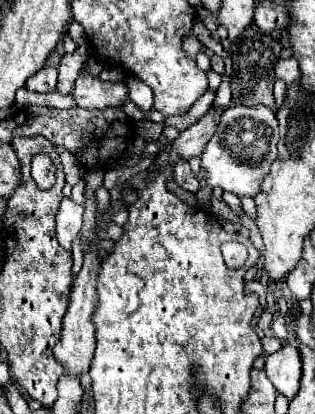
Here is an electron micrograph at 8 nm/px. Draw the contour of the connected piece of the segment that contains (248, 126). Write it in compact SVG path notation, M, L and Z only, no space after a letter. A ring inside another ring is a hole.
M230 106L222 112L218 128L204 152L200 154L204 180L210 188L222 188L232 192L238 198L254 198L260 192L262 180L270 172L270 164L276 160L278 144L278 120L270 108L248 108L248 106Z

